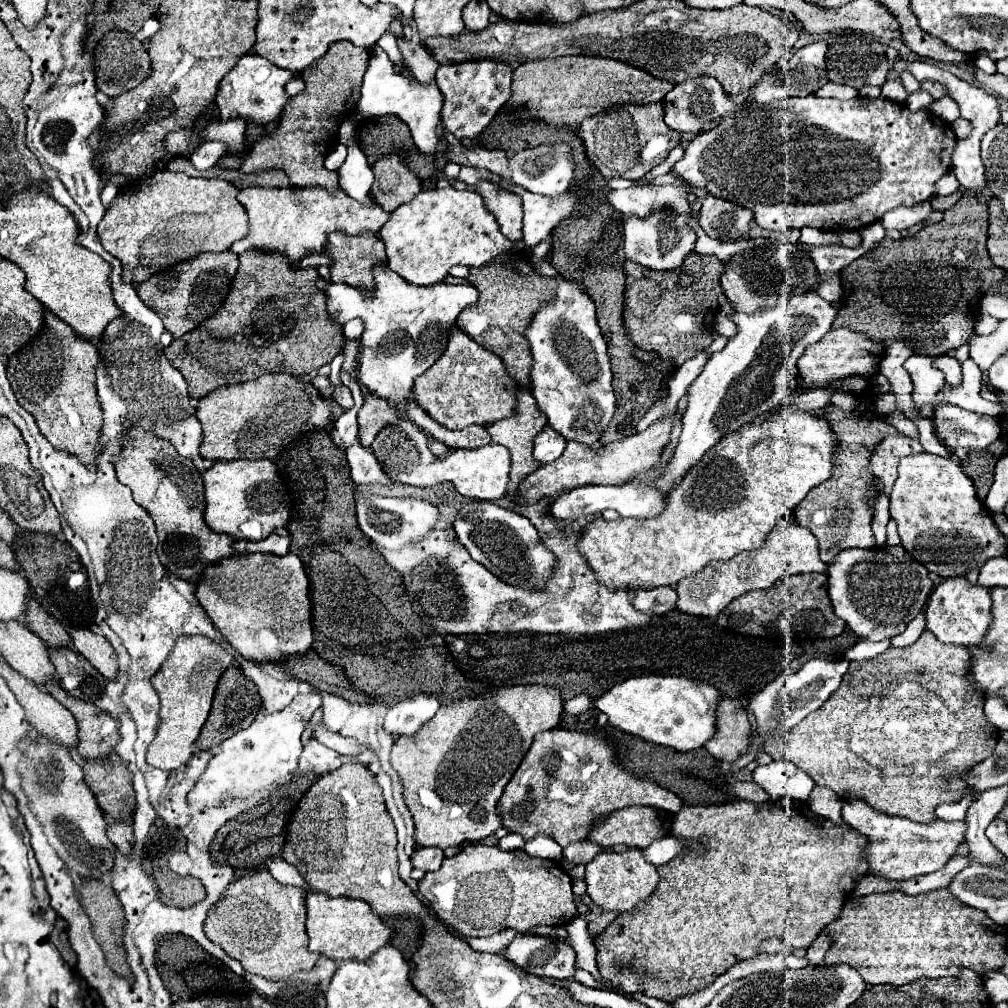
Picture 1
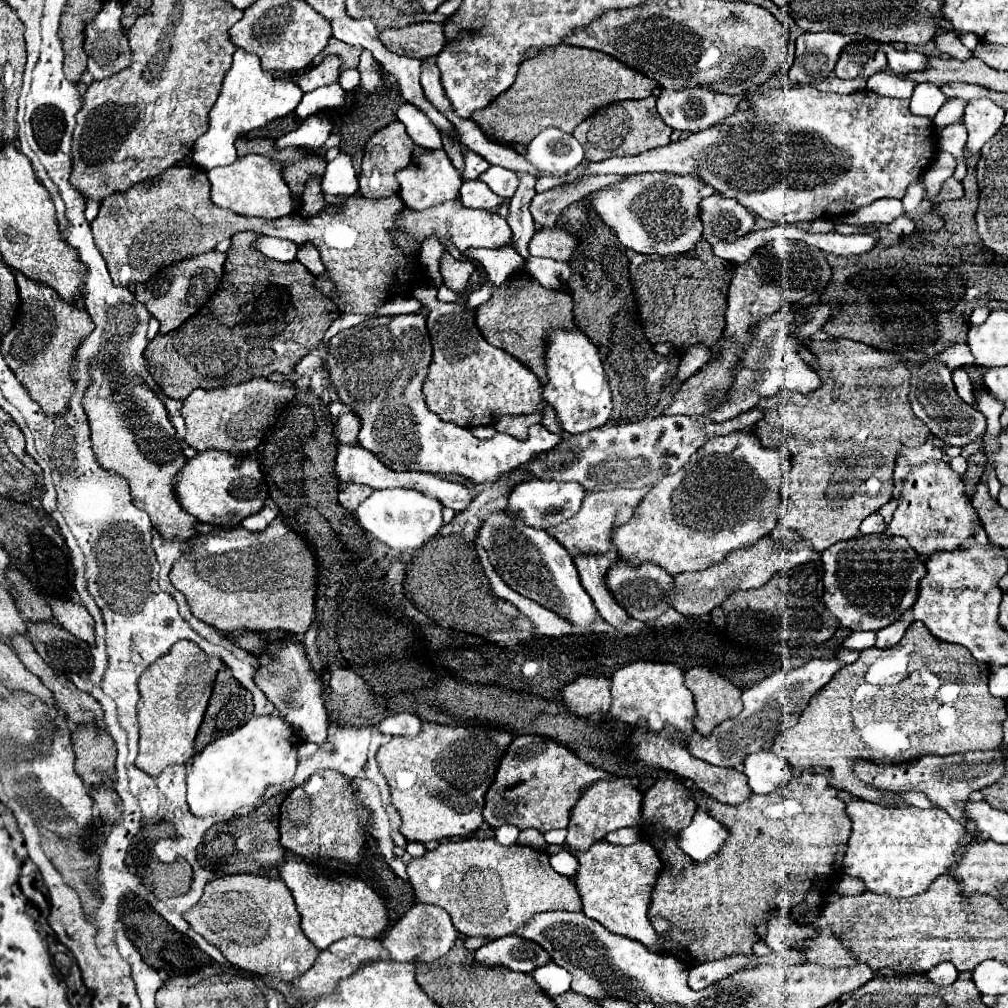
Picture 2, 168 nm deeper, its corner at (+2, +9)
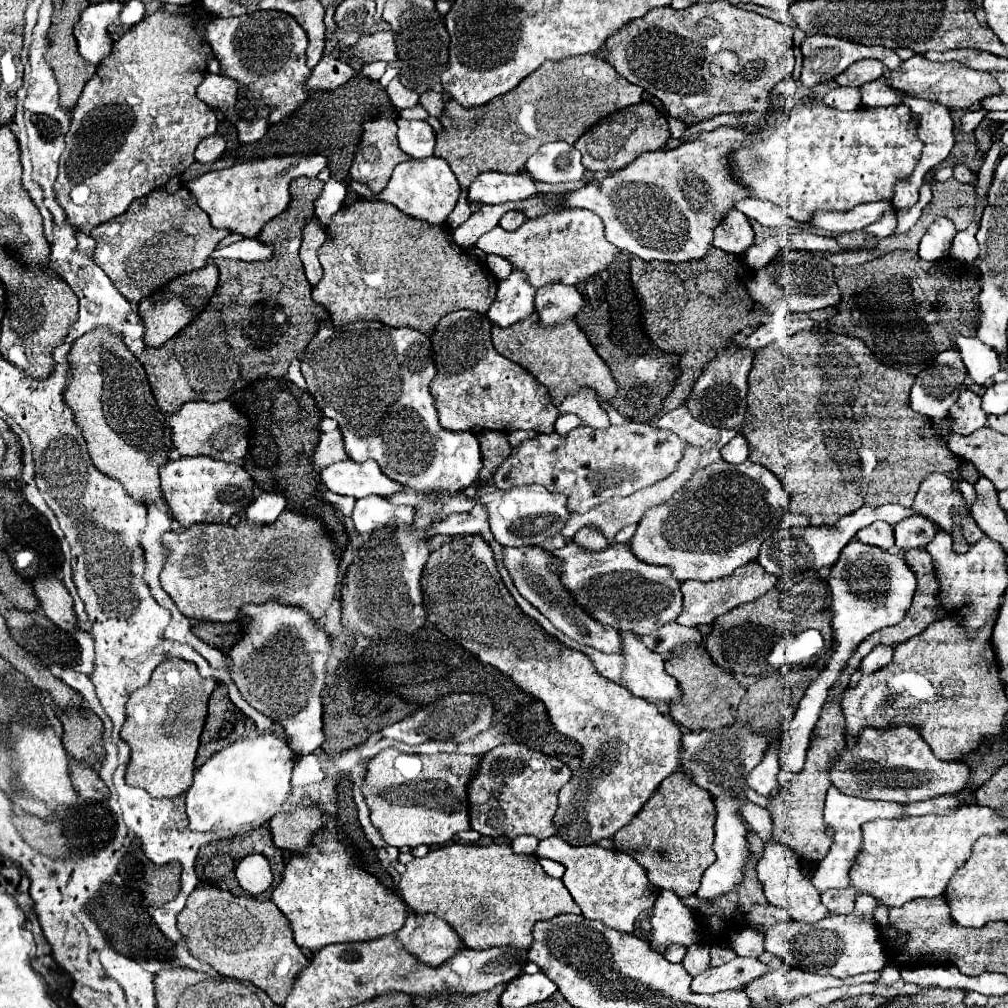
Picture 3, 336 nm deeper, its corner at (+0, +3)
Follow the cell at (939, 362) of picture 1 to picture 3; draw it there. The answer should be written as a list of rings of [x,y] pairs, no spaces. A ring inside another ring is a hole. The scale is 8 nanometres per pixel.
[[[963,389],[955,405],[951,407],[949,425],[959,435],[969,435],[987,425],[987,415],[981,409],[981,397],[969,389]]]

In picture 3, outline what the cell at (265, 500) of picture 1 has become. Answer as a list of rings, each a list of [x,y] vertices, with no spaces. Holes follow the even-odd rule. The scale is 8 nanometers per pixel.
[[[181,457],[159,467],[163,499],[181,527],[193,523],[229,523],[233,513],[243,511],[255,497],[249,473],[237,463],[223,463],[209,457]]]

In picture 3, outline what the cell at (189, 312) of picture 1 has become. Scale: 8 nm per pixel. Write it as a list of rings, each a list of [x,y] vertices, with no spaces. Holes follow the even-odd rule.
[[[205,265],[203,269],[199,269],[195,273],[187,273],[183,277],[177,277],[175,281],[167,283],[159,291],[155,291],[151,297],[143,299],[139,303],[139,317],[143,319],[143,327],[145,327],[145,335],[143,335],[145,345],[159,347],[167,339],[171,339],[175,333],[179,333],[187,323],[191,323],[209,303],[213,291],[217,287],[217,279],[219,279],[217,267]]]

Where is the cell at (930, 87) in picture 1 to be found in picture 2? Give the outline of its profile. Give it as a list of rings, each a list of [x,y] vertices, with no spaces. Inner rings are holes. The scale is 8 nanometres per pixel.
[[[945,83],[941,85],[941,91],[945,97],[959,97],[959,99],[973,99],[973,97],[991,97],[991,91],[979,85],[969,85],[969,83]]]

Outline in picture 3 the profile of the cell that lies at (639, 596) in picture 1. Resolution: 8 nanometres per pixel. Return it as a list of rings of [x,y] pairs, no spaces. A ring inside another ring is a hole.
[[[569,541],[561,549],[553,549],[551,555],[559,559],[559,565],[549,563],[549,569],[559,575],[575,603],[601,625],[643,637],[665,625],[665,621],[675,621],[681,613],[681,583],[673,577],[673,571],[637,559],[629,545],[615,543],[601,551],[587,551],[575,541]]]

